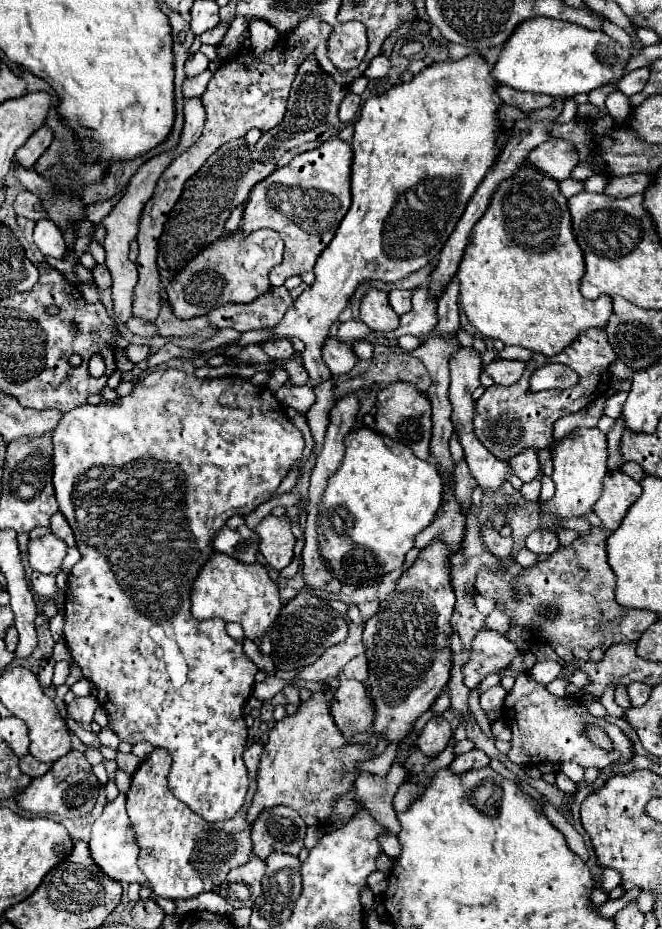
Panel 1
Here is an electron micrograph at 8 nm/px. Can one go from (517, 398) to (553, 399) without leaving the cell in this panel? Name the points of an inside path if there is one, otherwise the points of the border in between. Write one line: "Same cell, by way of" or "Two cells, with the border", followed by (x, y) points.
Same cell, by way of (535, 398)

